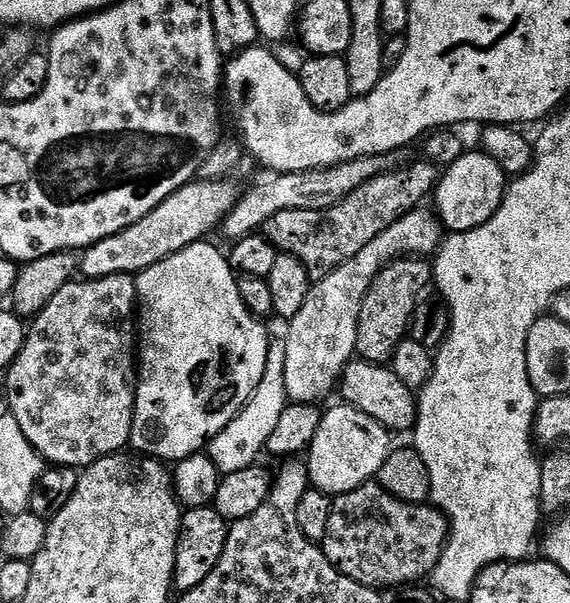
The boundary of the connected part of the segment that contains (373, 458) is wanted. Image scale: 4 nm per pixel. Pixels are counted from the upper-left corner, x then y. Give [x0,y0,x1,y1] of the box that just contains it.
[306,403,390,497]

